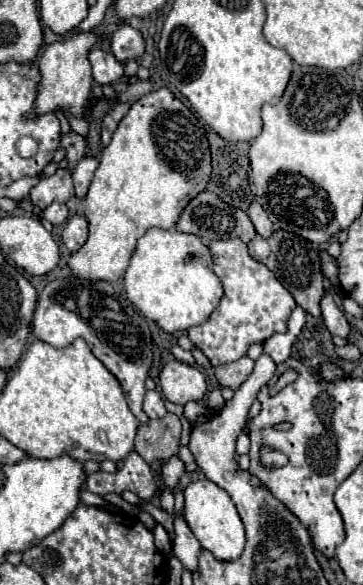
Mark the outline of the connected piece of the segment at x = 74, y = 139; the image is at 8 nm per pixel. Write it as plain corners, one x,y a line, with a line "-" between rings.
74,131
60,135
60,147
66,151
68,171
74,171
76,163
86,155
86,139

